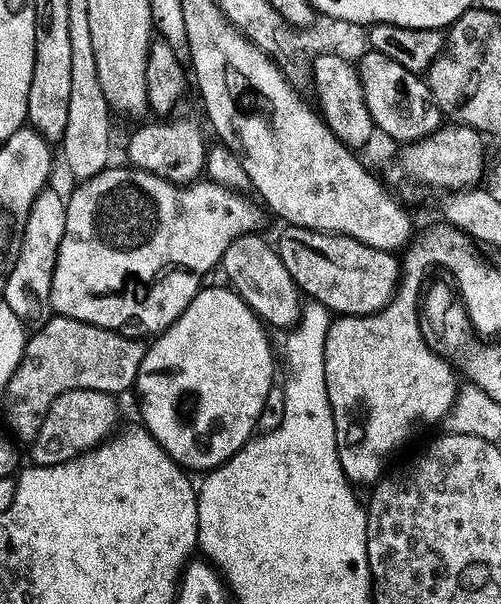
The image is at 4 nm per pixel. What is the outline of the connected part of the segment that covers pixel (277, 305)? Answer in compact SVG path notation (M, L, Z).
M252 233L234 239L229 249L225 249L221 271L227 274L226 282L255 310L264 324L290 329L299 322L301 290L290 276L278 250L272 244L270 247L261 236Z

